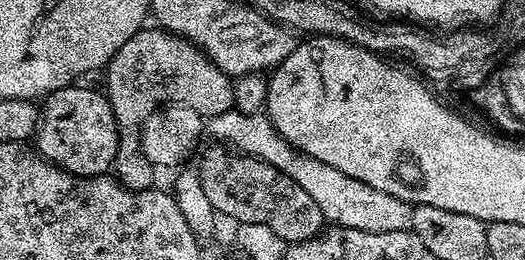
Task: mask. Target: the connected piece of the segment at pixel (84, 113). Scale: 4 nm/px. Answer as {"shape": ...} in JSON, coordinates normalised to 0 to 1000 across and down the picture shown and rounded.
{"shape":[[[131,327],[88,369],[65,523],[65,565],[82,612],[135,673],[202,673],[215,654],[225,588],[225,481],[217,419],[196,346],[152,331]]]}

